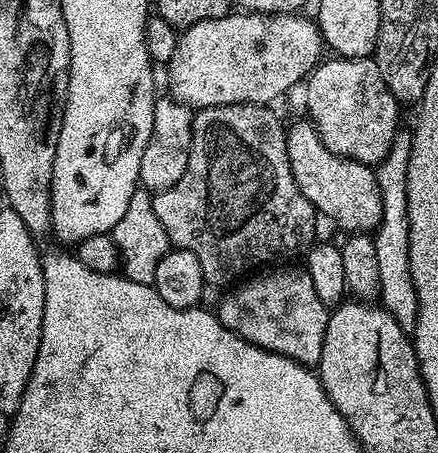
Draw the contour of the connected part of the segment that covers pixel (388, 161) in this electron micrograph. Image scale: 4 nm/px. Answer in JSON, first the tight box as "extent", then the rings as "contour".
{"extent":[373,133,417,335],"contour":[[[396,133],[389,152],[374,167],[377,188],[381,190],[381,220],[373,231],[377,248],[377,273],[381,276],[378,301],[383,309],[401,324],[407,335],[414,335],[417,324],[417,292],[413,288],[413,276],[409,268],[409,200],[407,177],[411,155],[411,134]]]}

